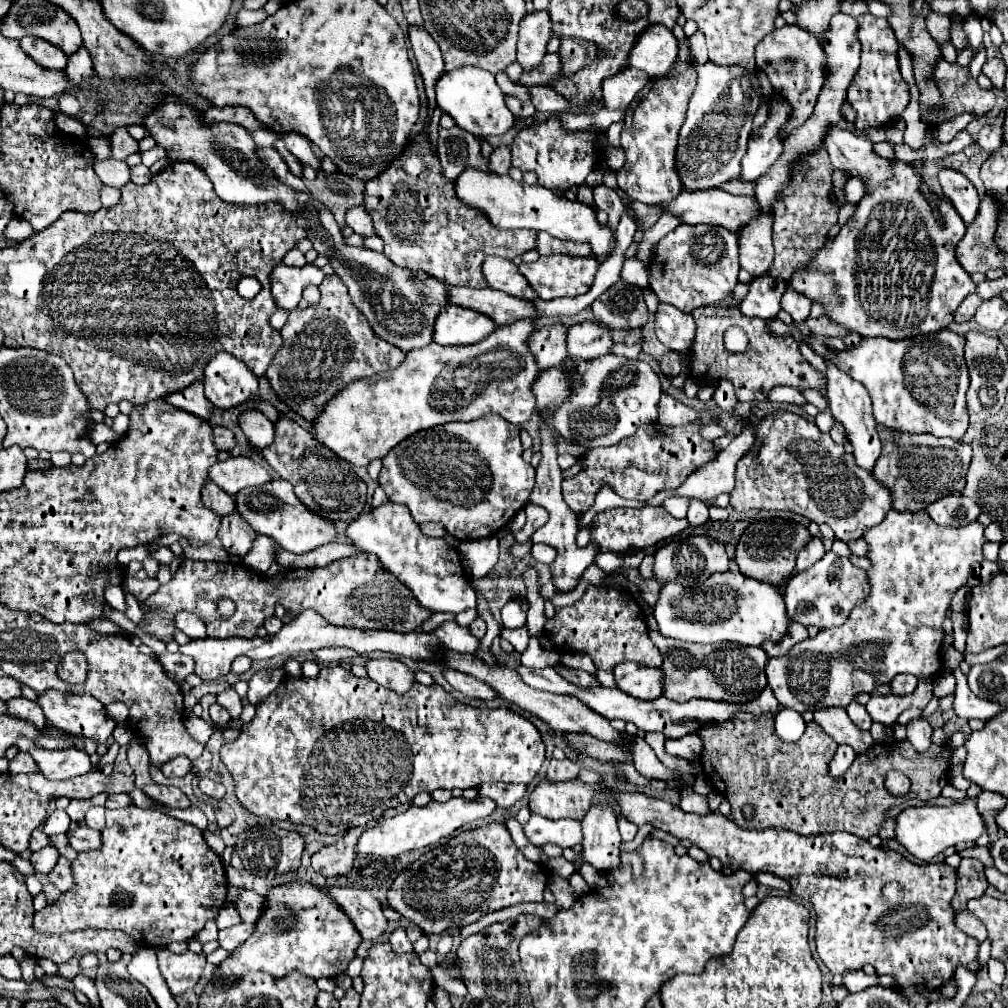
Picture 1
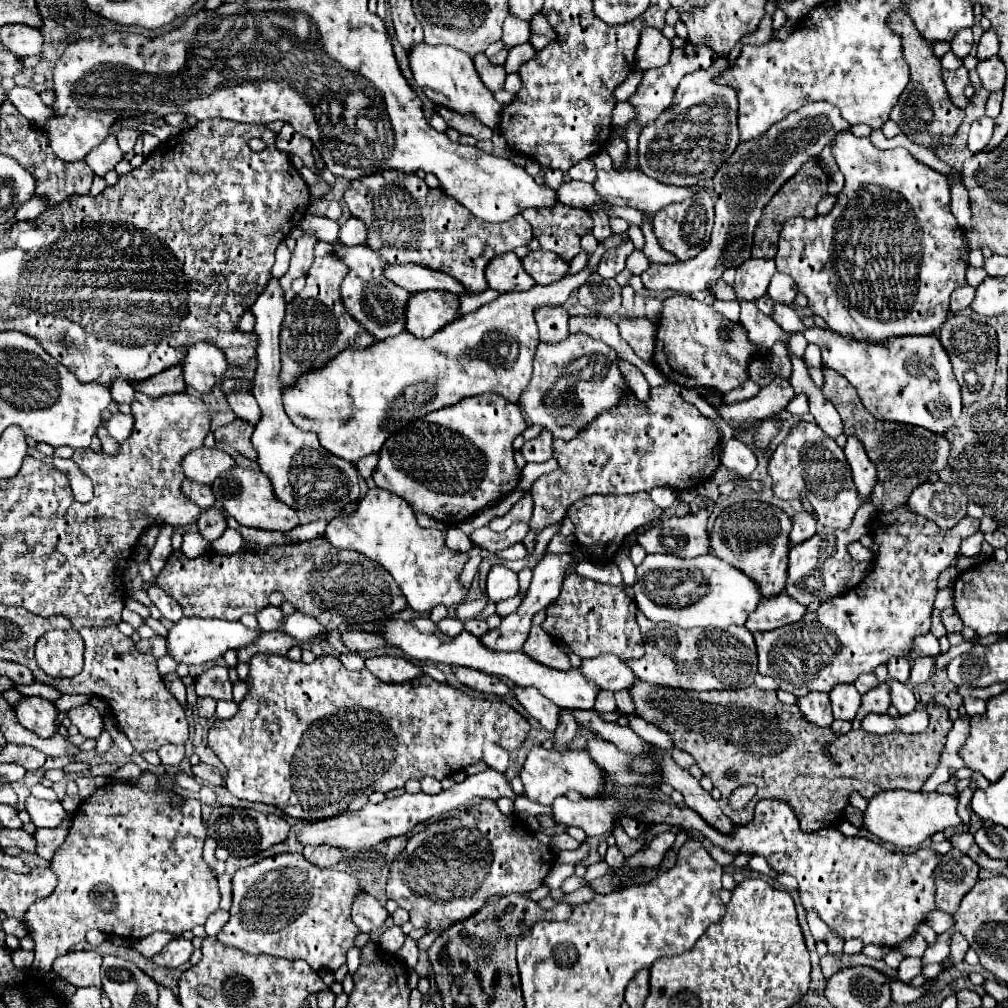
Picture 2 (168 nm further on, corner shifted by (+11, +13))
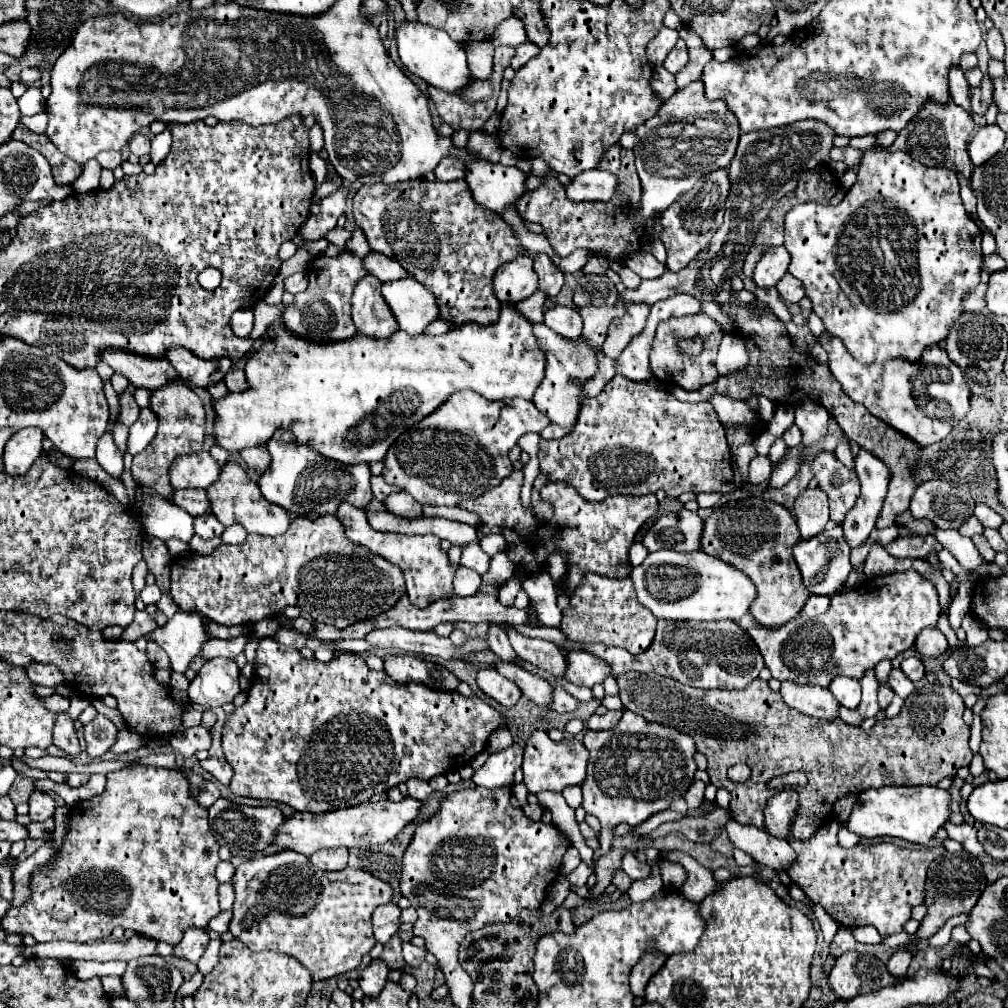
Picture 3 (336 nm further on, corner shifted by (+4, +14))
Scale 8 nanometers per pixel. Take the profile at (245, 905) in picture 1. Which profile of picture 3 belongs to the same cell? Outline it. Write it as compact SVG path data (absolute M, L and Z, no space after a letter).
M131 766L121 772L107 774L107 786L105 792L99 796L93 796L85 802L79 802L71 808L71 828L65 838L63 850L59 852L59 858L51 868L37 870L31 876L31 898L21 906L21 908L9 908L7 916L1 920L1 928L9 934L31 934L37 942L51 942L51 940L69 940L69 942L95 942L101 938L111 936L111 930L115 926L121 926L123 930L135 930L141 936L153 938L153 940L163 940L171 946L175 946L187 928L207 928L209 920L215 918L221 910L231 910L233 900L235 900L235 890L231 882L223 883L219 886L215 878L215 866L219 862L219 844L209 830L207 822L207 808L201 804L195 804L195 798L189 792L189 784L183 772L179 770L165 770L165 768L153 768L153 766Z

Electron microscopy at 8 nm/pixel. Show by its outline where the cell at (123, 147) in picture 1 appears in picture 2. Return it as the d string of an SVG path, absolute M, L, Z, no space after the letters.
M122 129L122 131L118 131L118 133L116 133L116 139L118 139L120 149L122 149L124 153L128 153L128 151L132 151L132 149L134 149L136 139L138 139L138 133L136 133L136 131L132 131L132 129Z

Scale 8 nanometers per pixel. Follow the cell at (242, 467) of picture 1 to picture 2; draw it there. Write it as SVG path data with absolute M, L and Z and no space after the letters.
M216 447L194 449L182 459L182 471L186 479L192 479L196 483L206 483L206 485L212 485L212 481L220 473L224 473L224 469L232 469L232 467L236 467L236 461L228 453Z

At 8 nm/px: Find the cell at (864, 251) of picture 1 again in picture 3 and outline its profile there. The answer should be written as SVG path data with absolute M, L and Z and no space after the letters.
M885 150L863 152L863 158L857 166L857 182L851 186L851 190L837 206L821 206L821 204L807 202L789 210L785 216L785 248L791 254L789 274L793 274L797 280L803 282L805 292L813 302L813 312L825 322L827 332L837 336L845 344L845 348L863 364L889 360L895 356L903 356L915 362L919 360L925 346L943 342L953 322L963 314L963 306L961 306L963 294L979 284L979 272L983 262L981 230L963 208L955 172L947 168L927 168L919 164L915 158L911 158L907 152L885 152Z

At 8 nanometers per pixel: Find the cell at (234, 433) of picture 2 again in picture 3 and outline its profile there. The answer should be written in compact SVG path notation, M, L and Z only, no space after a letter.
M263 446L263 448L245 448L243 452L241 452L241 458L247 462L247 466L251 468L251 470L255 470L257 474L263 474L265 472L265 468L267 468L267 464L269 464L269 452L267 452L267 448Z

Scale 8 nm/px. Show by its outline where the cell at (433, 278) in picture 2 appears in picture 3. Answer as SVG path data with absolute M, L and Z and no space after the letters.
M369 252L363 260L365 268L369 274L377 276L381 282L389 282L389 280L401 280L403 276L411 276L407 274L407 270L401 268L401 264L393 258L387 258L383 254L377 254L377 252Z

